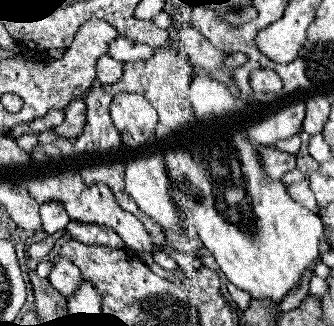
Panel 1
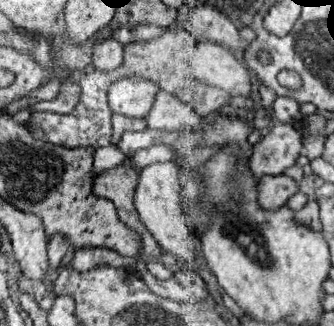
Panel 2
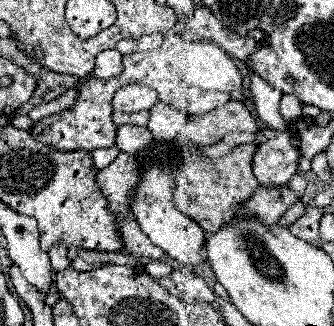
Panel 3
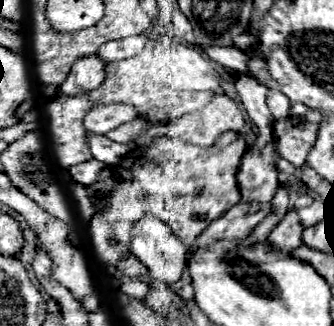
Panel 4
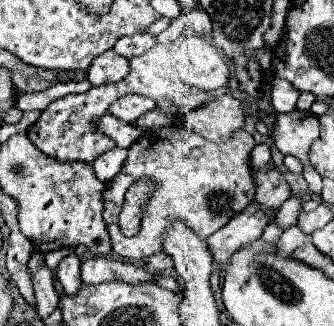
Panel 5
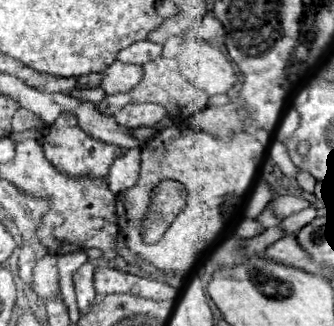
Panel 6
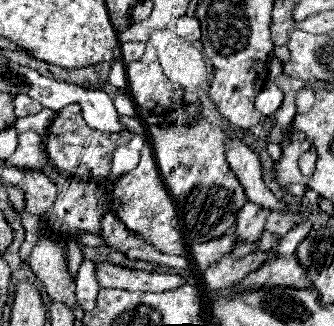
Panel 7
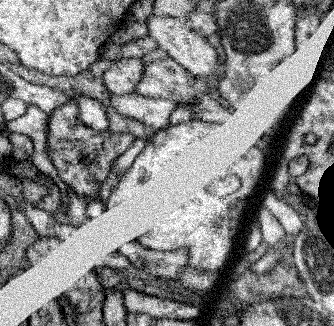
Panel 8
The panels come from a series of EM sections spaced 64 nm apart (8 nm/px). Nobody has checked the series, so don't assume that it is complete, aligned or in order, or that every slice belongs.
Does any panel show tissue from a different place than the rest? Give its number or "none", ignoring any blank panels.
none

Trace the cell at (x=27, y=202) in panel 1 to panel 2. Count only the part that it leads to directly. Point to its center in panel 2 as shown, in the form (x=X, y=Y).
(x=29, y=244)

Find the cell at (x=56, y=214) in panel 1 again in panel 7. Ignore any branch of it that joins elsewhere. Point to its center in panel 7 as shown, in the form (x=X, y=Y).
(x=87, y=290)

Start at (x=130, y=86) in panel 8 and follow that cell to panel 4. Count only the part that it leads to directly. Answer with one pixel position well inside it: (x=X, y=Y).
(x=87, y=75)

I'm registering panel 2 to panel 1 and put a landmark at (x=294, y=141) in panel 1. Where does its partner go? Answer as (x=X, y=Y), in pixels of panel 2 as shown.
(x=298, y=161)

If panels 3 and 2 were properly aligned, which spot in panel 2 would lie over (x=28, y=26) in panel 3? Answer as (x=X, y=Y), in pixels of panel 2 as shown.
(x=25, y=22)

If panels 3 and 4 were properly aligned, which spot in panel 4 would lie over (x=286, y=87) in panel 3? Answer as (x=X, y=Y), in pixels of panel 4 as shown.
(x=274, y=88)

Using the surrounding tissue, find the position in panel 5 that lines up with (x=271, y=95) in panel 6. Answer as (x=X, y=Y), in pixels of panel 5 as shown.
(x=256, y=86)

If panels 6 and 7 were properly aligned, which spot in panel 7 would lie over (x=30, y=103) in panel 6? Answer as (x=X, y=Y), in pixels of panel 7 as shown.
(x=34, y=91)

